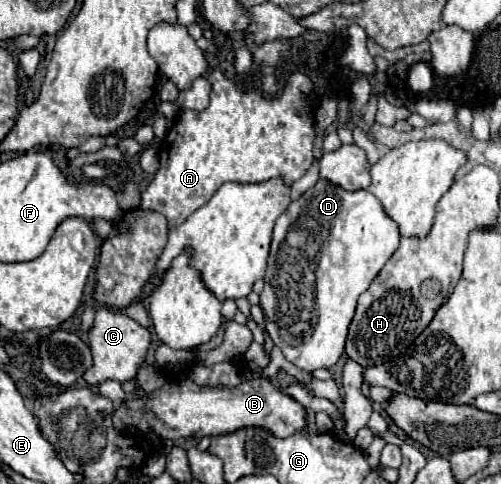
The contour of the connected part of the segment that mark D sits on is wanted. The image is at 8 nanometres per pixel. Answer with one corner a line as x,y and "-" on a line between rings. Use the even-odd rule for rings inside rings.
320,178
298,200
292,200
292,204
276,220
264,290
260,294
260,308
266,318
268,334
288,362
306,372
330,368
338,362
344,354
344,342
358,296
370,286
388,258
396,252
398,242
398,224
384,212
380,200
376,200
376,196
368,190
348,192

